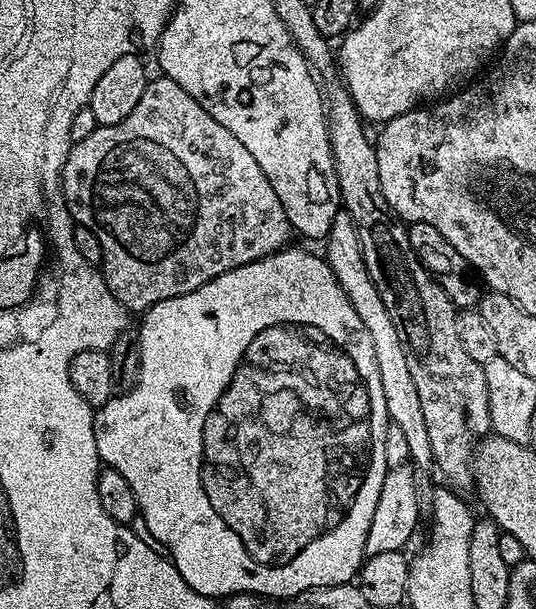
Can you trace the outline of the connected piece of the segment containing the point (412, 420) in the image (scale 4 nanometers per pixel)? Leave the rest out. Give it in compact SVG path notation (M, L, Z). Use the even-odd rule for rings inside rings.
M342 211L335 215L335 223L323 248L325 248L323 256L329 262L339 287L343 287L347 299L351 299L351 307L355 307L355 315L363 319L363 327L367 327L371 335L371 344L375 347L375 363L379 363L383 399L387 399L389 420L392 424L398 425L407 438L409 461L418 470L430 468L433 465L431 438L427 436L427 423L423 423L423 406L419 404L419 395L411 379L411 370L407 367L407 355L403 351L399 334L395 331L395 323L391 323L391 315L387 307L383 307L383 299L379 299L379 291L375 291L371 275L367 275L367 263L363 263L363 247L359 243L359 231L353 225L353 218L348 213Z

